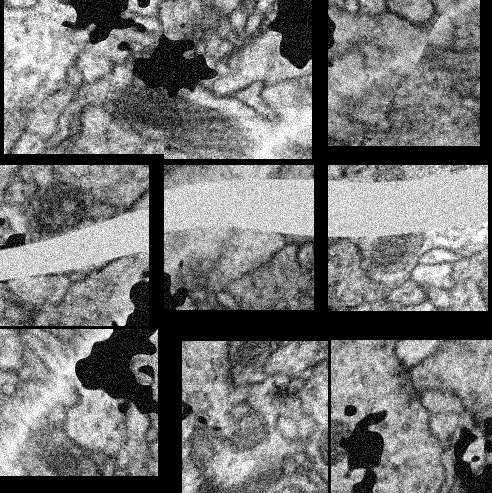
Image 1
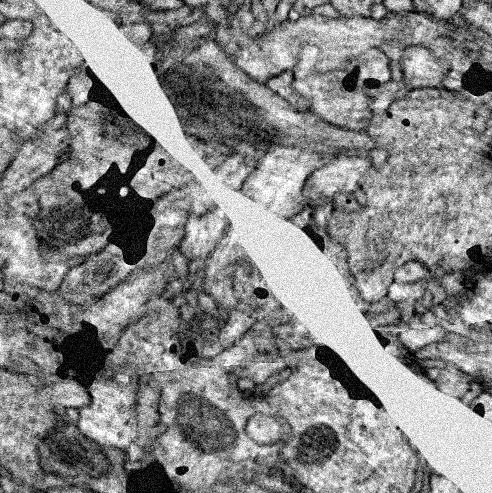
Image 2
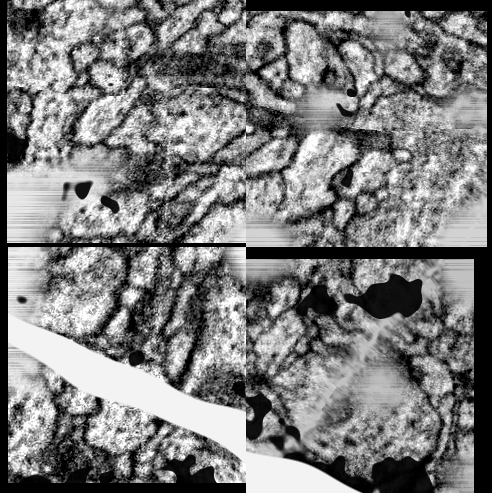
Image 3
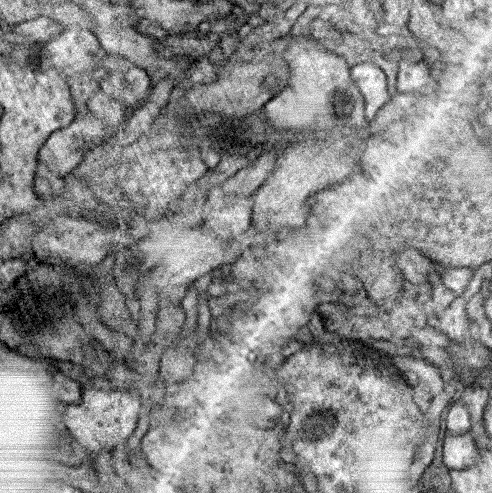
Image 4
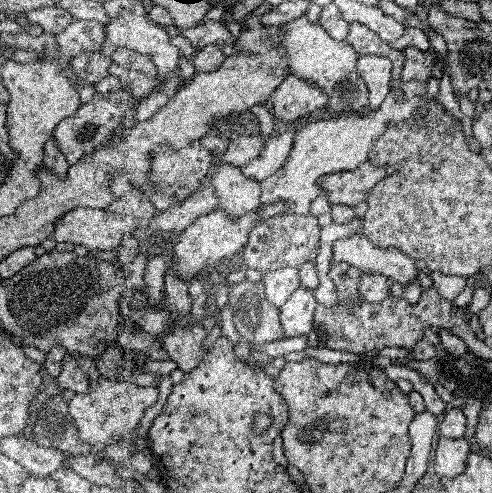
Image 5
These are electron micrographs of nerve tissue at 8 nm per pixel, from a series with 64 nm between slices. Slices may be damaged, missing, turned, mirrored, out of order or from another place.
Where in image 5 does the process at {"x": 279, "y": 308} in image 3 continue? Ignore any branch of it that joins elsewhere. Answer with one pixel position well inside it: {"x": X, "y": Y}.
{"x": 279, "y": 285}

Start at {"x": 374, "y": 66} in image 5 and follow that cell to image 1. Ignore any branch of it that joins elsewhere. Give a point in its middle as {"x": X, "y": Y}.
{"x": 336, "y": 74}

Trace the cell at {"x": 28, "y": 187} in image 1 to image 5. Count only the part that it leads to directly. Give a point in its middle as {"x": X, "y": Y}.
{"x": 54, "y": 159}

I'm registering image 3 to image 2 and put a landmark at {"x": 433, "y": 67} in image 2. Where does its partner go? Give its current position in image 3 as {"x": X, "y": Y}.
{"x": 415, "y": 73}

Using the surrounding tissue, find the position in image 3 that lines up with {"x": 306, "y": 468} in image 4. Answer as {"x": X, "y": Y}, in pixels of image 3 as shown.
{"x": 321, "y": 452}

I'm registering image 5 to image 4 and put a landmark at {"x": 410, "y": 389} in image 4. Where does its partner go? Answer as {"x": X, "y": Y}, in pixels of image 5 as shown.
{"x": 403, "y": 399}

